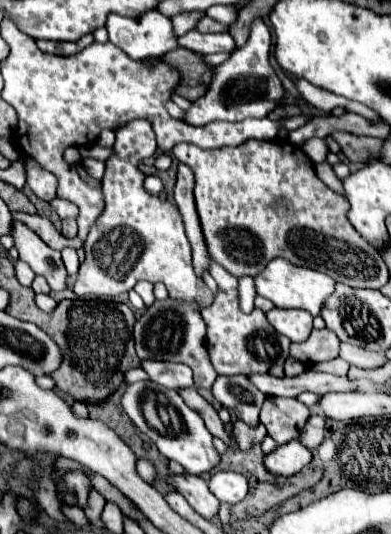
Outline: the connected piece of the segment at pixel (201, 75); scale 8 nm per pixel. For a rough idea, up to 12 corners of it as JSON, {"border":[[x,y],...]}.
{"border":[[187,48],[163,54],[185,74],[177,94],[199,100],[213,80],[213,66]]}

